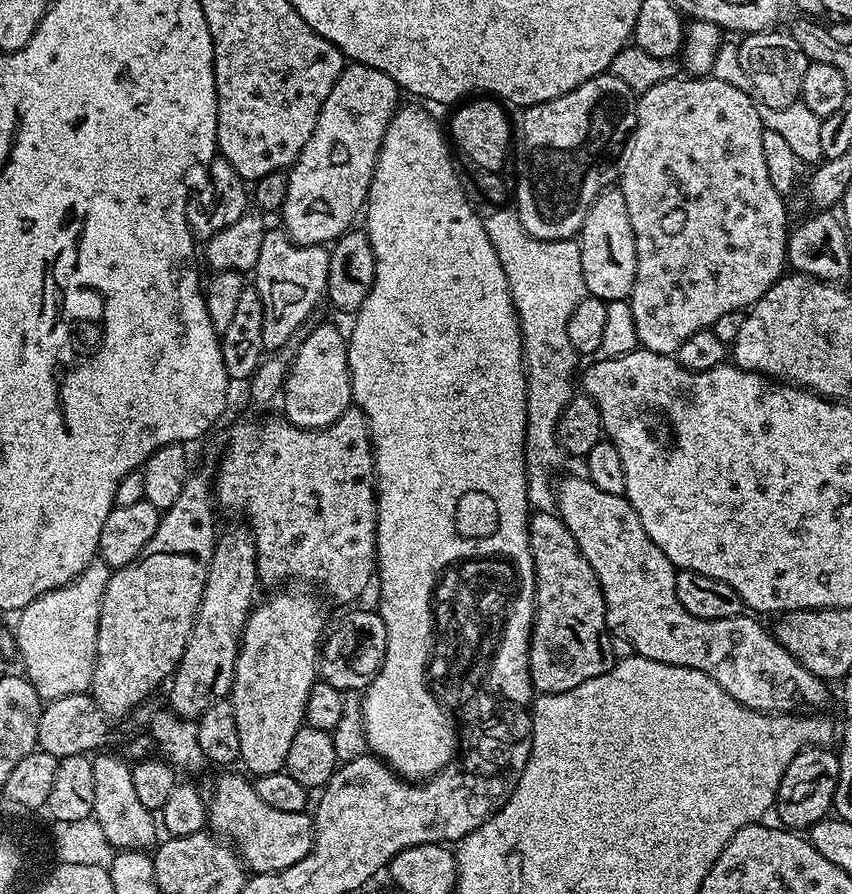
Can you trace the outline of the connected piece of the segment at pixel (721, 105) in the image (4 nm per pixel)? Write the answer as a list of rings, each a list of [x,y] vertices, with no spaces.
[[[713,78],[680,79],[658,82],[658,86],[650,86],[650,90],[639,93],[636,100],[636,125],[632,127],[632,134],[622,152],[624,169],[621,170],[618,181],[619,190],[626,198],[626,210],[636,239],[638,266],[630,303],[634,314],[634,326],[638,326],[639,347],[663,356],[675,354],[683,342],[696,331],[711,329],[723,316],[728,316],[739,308],[747,309],[762,299],[766,290],[770,290],[770,286],[775,284],[785,271],[790,231],[788,212],[784,209],[785,197],[778,190],[774,190],[770,174],[766,171],[766,157],[762,155],[762,134],[766,129],[757,101],[749,93],[730,86],[727,82]]]

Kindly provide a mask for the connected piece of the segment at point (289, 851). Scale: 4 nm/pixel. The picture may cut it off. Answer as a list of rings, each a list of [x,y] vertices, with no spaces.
[[[224,776],[207,797],[208,819],[211,831],[217,837],[231,842],[245,869],[256,874],[281,872],[294,862],[306,858],[312,848],[314,820],[307,811],[290,813],[271,809],[255,793],[253,785],[240,776]]]

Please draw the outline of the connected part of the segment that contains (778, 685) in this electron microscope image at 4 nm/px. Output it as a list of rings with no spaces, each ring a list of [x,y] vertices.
[[[568,476],[564,481],[555,485],[556,506],[564,525],[574,534],[574,542],[582,550],[586,562],[594,570],[594,574],[600,583],[600,589],[606,602],[606,622],[608,631],[613,637],[628,640],[633,653],[637,656],[645,656],[654,662],[666,662],[670,666],[686,666],[694,670],[702,670],[730,698],[742,702],[742,706],[753,708],[755,712],[769,714],[796,714],[805,704],[805,709],[820,710],[828,700],[829,685],[821,680],[810,670],[806,670],[794,659],[788,651],[776,640],[771,631],[768,632],[759,624],[757,617],[752,614],[741,614],[734,618],[718,618],[707,620],[706,618],[694,618],[682,602],[676,597],[676,573],[677,569],[658,550],[658,546],[646,534],[638,514],[632,509],[632,503],[624,496],[606,494],[606,490],[598,490],[594,482],[580,476]]]

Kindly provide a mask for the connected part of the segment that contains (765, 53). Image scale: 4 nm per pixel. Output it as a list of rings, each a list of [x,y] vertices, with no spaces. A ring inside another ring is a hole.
[[[783,31],[754,32],[745,35],[739,41],[740,60],[747,78],[752,83],[751,91],[755,99],[764,108],[788,110],[793,107],[792,103],[800,100],[802,90],[802,78],[806,74],[809,60],[802,50],[798,50],[798,42],[790,34],[783,36]]]

